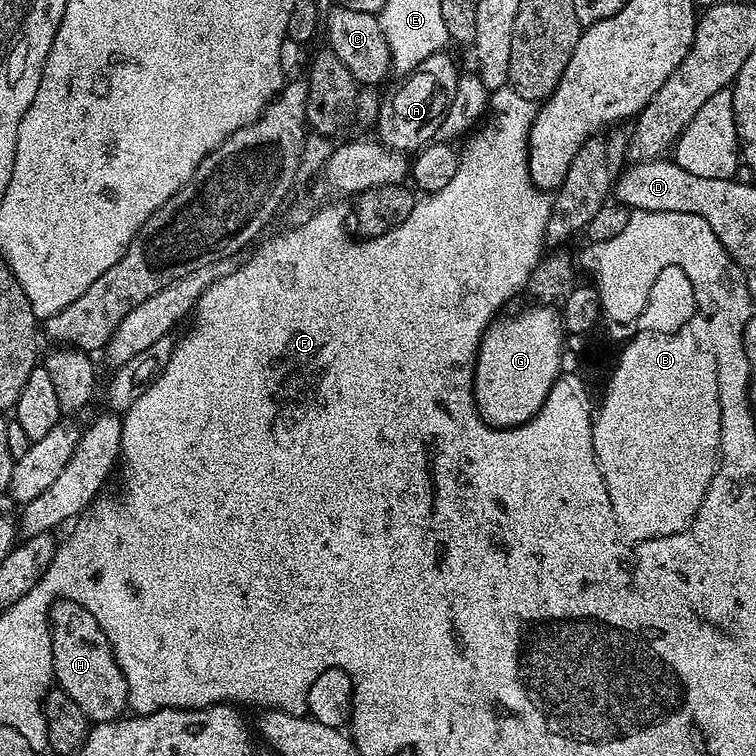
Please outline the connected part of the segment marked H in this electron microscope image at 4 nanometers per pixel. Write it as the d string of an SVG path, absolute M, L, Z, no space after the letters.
M59 599L49 612L49 625L55 683L73 698L89 721L104 723L117 719L127 709L128 683L97 619L81 604Z

